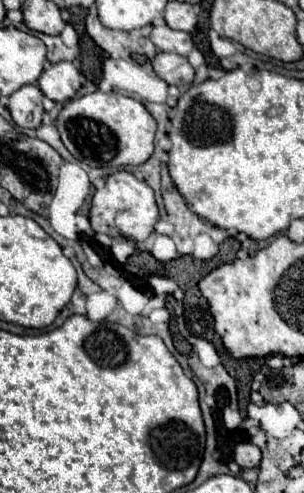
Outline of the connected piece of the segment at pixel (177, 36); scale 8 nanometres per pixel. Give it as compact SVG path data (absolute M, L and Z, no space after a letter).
M167 24L165 26L155 26L151 32L151 40L157 46L157 50L161 52L175 52L181 56L187 56L195 44L189 32L181 32L181 30L173 30Z

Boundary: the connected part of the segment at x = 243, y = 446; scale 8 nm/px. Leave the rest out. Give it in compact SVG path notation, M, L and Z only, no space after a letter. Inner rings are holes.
M250 441L241 442L236 445L233 458L241 468L257 468L261 462L261 450Z

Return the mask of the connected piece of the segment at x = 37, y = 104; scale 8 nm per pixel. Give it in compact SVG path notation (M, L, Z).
M27 84L9 96L9 112L21 128L37 128L43 120L43 92L37 84Z

